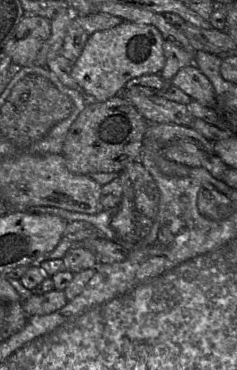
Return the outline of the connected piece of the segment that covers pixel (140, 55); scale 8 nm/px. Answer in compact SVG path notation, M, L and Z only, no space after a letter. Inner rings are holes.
M124 21L88 37L80 56L73 62L71 76L89 99L108 100L119 95L130 79L160 74L165 65L163 43L161 32L153 25Z

